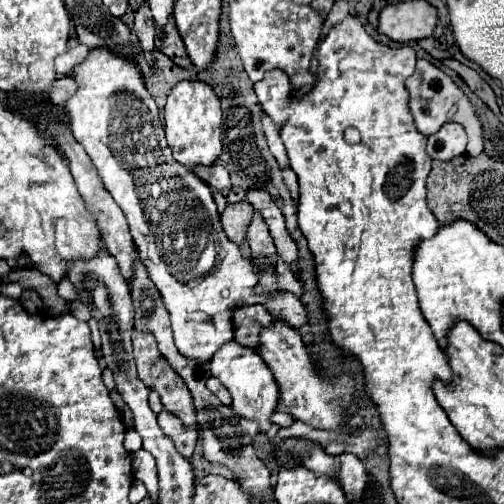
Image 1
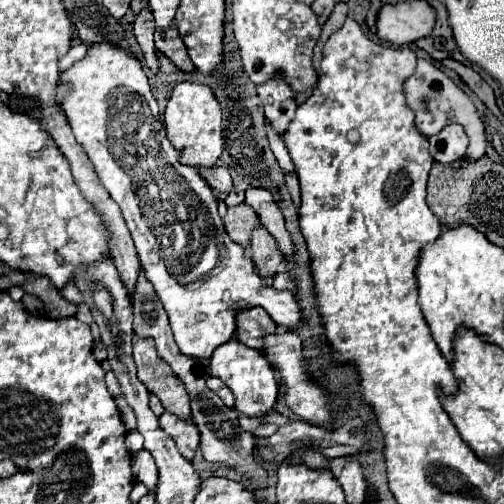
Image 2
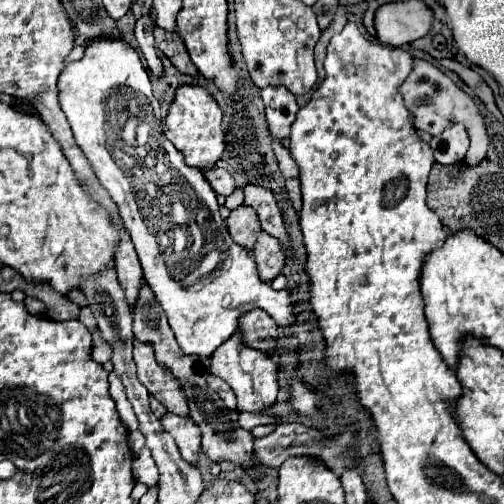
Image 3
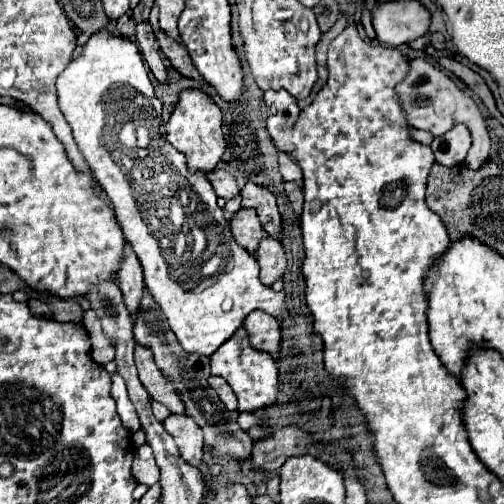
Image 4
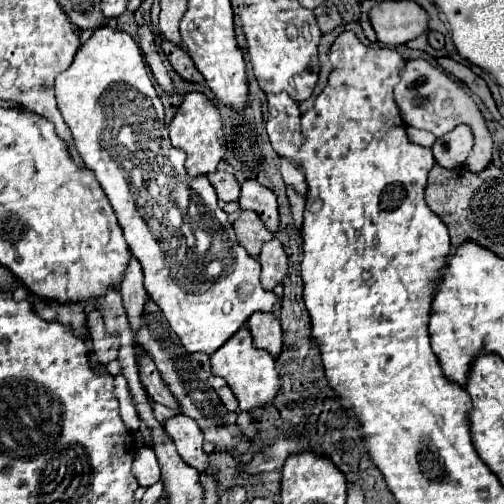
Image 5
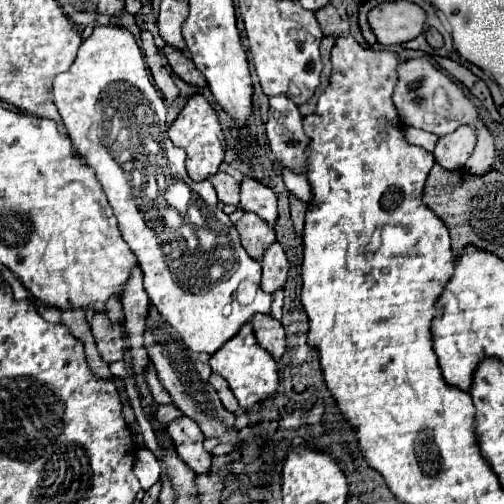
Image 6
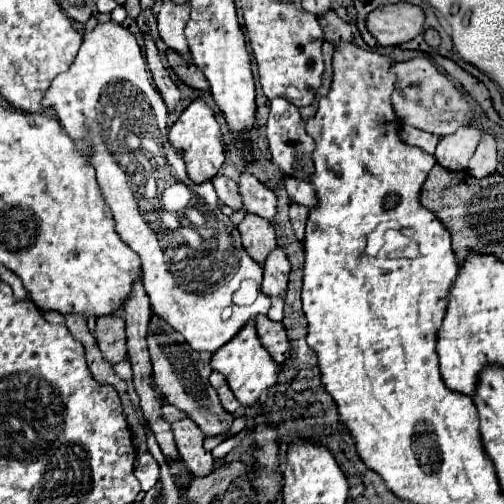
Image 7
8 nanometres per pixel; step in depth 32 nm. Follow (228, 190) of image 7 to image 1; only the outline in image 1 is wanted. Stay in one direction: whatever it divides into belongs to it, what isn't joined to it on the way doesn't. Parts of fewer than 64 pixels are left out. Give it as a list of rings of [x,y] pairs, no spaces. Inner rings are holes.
[[[212,164],[212,166],[196,166],[194,172],[196,172],[198,178],[202,178],[206,184],[210,184],[212,188],[216,188],[220,192],[226,190],[226,188],[232,188],[228,170],[222,168],[222,166],[216,166],[216,164]]]

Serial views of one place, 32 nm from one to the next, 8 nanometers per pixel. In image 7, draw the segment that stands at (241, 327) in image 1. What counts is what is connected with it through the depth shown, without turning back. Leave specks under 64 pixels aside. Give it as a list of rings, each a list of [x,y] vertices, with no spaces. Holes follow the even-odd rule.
[[[256,316],[256,330],[262,346],[272,354],[274,362],[284,364],[292,352],[286,336],[286,328],[280,322],[268,320],[268,316]]]

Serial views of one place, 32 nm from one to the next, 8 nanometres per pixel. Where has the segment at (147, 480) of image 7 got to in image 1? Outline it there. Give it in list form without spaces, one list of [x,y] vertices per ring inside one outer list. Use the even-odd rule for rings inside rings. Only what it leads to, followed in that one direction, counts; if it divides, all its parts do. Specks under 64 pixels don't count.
[[[144,448],[134,452],[134,456],[132,456],[132,472],[134,472],[136,480],[146,484],[148,496],[156,502],[156,498],[158,498],[158,476],[156,476],[156,460],[152,458],[152,454],[144,452]]]

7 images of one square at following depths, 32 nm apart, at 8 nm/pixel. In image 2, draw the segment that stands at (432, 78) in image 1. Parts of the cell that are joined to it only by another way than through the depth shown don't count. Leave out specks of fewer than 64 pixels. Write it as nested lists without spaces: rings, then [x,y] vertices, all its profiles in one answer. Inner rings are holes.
[[[418,60],[414,74],[404,82],[404,96],[406,96],[406,104],[408,108],[414,112],[416,116],[416,128],[426,134],[432,136],[436,132],[440,132],[444,126],[448,126],[450,122],[458,122],[466,128],[466,134],[470,138],[470,152],[476,152],[476,158],[486,154],[486,134],[484,134],[484,124],[482,118],[476,112],[476,106],[472,104],[472,100],[468,98],[468,94],[464,90],[460,90],[442,70],[438,70],[434,64],[430,64],[428,60]]]

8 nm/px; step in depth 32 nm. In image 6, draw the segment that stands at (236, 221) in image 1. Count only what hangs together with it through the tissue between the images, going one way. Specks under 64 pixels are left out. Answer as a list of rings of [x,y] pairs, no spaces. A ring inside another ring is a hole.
[[[244,212],[242,220],[236,222],[236,230],[240,234],[242,246],[256,260],[262,260],[264,248],[268,248],[268,244],[276,242],[274,228],[270,228],[264,220],[260,220],[260,216],[256,216],[252,212]]]

